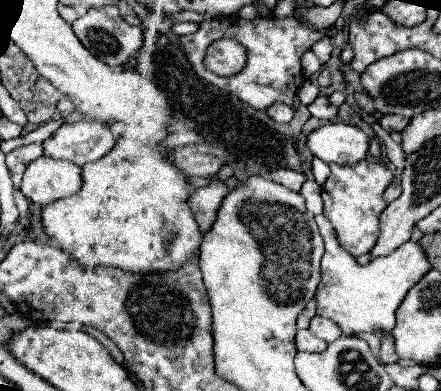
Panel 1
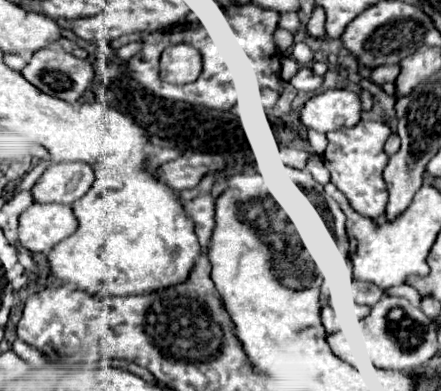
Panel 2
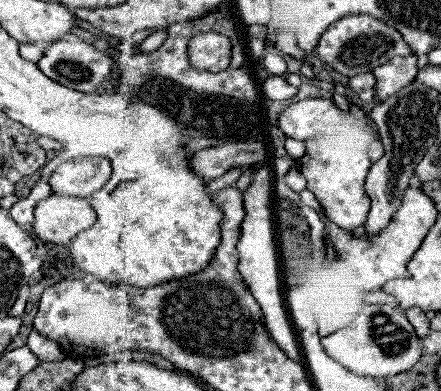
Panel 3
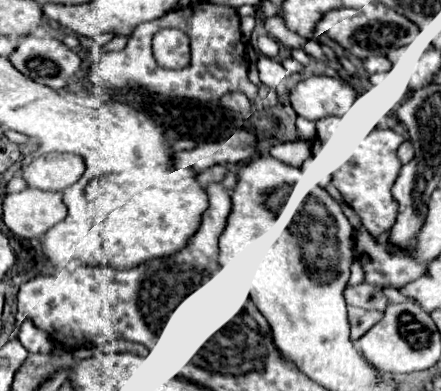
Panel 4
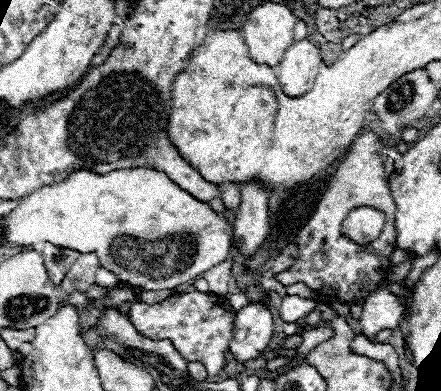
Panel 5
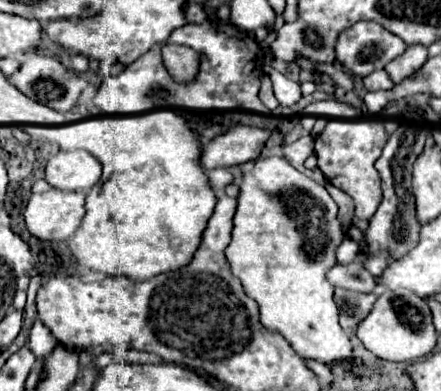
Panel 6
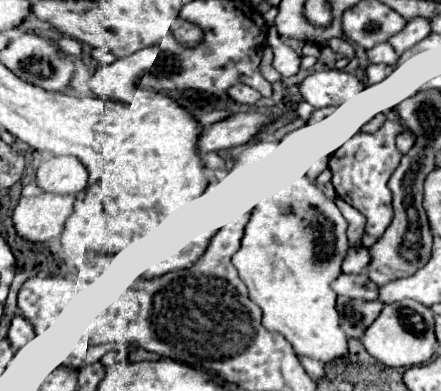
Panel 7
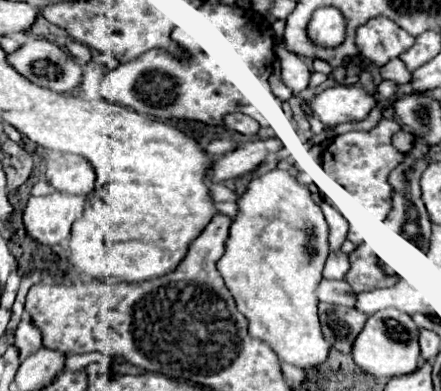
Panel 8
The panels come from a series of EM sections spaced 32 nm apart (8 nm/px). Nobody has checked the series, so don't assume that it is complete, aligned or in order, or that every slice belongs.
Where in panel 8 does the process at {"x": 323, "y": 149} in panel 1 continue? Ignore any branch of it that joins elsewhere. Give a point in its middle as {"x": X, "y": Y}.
{"x": 340, "y": 105}

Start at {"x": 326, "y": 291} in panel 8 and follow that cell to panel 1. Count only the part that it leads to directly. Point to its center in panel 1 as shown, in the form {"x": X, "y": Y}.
{"x": 324, "y": 330}

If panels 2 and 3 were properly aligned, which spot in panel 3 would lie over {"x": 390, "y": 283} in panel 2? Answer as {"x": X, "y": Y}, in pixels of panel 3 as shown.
{"x": 371, "y": 290}

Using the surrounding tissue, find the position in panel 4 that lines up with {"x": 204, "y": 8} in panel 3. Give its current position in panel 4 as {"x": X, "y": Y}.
{"x": 165, "y": 7}

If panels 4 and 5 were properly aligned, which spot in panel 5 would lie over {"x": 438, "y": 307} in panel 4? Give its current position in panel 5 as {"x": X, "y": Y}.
{"x": 37, "y": 338}

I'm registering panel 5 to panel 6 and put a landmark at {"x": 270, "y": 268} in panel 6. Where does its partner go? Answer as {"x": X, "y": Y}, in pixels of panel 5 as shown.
{"x": 126, "y": 202}

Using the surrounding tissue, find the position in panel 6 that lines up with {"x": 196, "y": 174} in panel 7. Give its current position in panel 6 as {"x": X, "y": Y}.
{"x": 206, "y": 192}

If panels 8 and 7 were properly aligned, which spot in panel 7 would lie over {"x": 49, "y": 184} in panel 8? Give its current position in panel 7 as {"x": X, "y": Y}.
{"x": 41, "y": 184}

